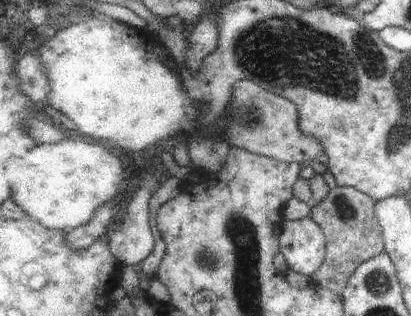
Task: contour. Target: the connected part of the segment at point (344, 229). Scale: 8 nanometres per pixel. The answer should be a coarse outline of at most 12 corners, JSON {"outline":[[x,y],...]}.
{"outline":[[330,188],[309,216],[326,235],[313,283],[342,295],[385,251],[375,202]]}

